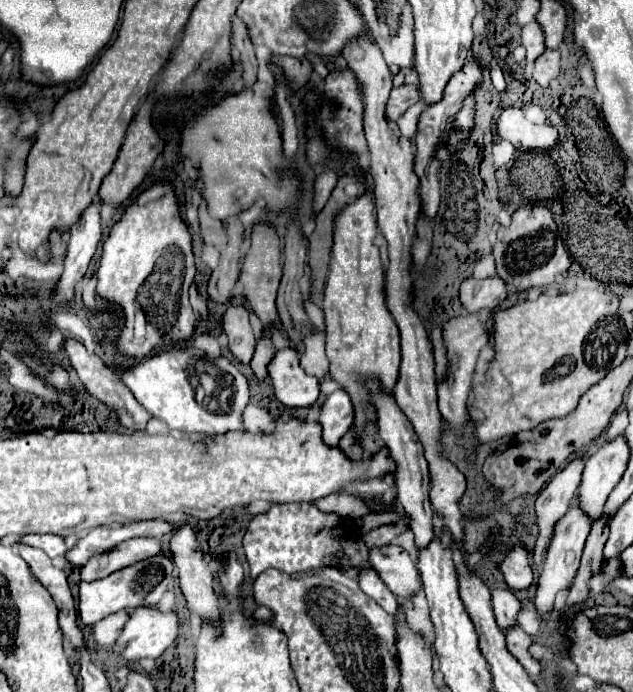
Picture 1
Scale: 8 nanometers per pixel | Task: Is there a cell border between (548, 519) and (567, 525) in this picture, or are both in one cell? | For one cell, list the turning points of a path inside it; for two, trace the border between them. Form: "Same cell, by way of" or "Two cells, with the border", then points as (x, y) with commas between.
Two cells, with the border (538, 572), (542, 568), (545, 551), (553, 536), (555, 523), (567, 513), (572, 502), (574, 502), (574, 498), (577, 497)

